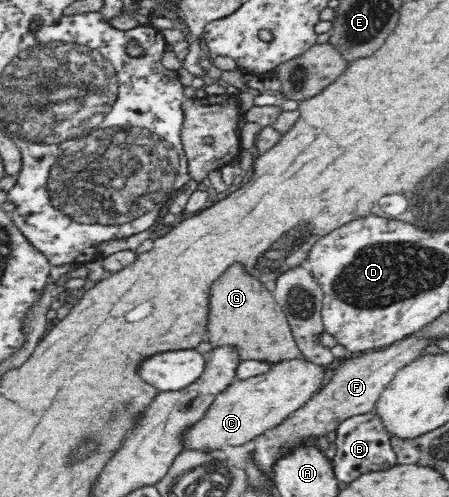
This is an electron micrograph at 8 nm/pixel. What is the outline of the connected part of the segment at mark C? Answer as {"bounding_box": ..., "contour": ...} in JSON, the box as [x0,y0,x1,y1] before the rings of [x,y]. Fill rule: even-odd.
{"bounding_box":[184,359,328,453],"contour":[[[288,359],[279,364],[273,365],[269,371],[249,379],[234,380],[227,389],[216,397],[216,401],[209,406],[203,419],[200,419],[195,426],[188,431],[187,441],[184,443],[185,450],[201,450],[210,453],[211,450],[221,449],[227,445],[243,445],[250,443],[257,435],[265,433],[268,429],[283,423],[294,411],[297,411],[304,403],[307,403],[311,396],[321,387],[325,379],[325,370],[328,367],[322,364],[315,364],[303,359]]]}

